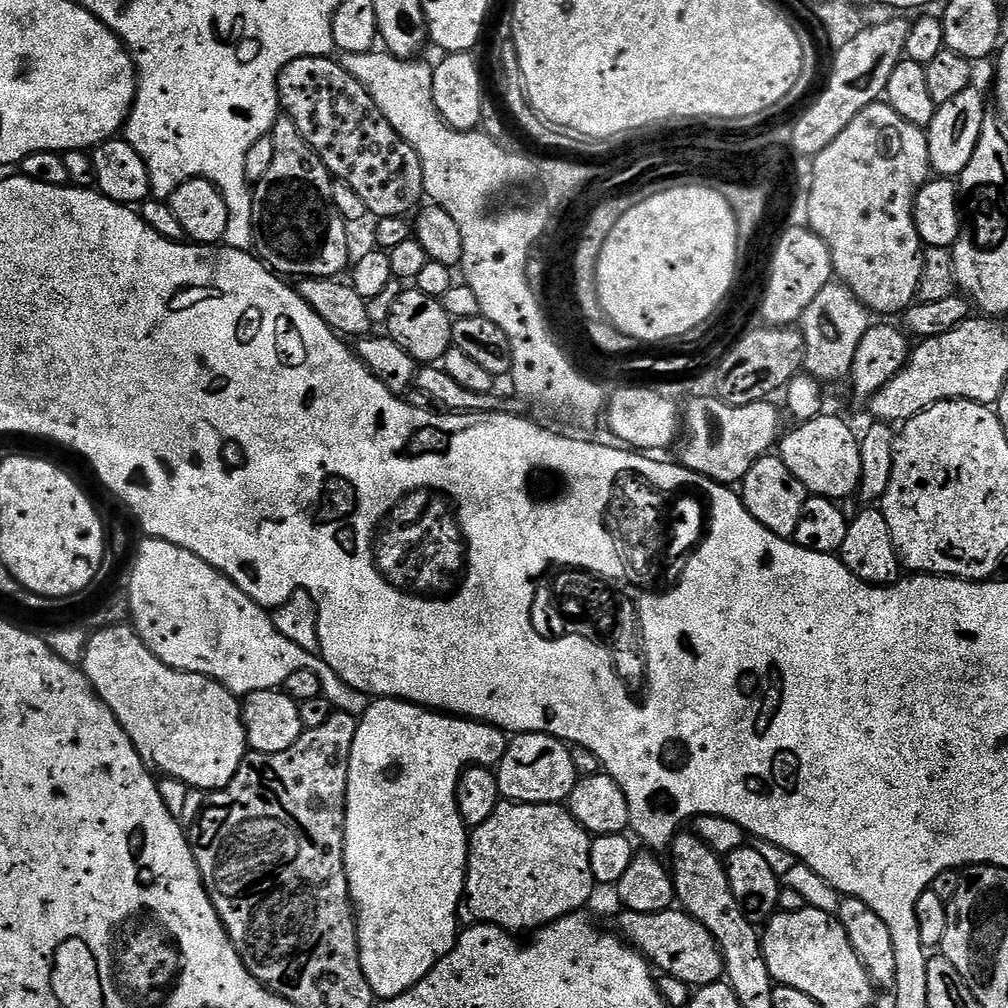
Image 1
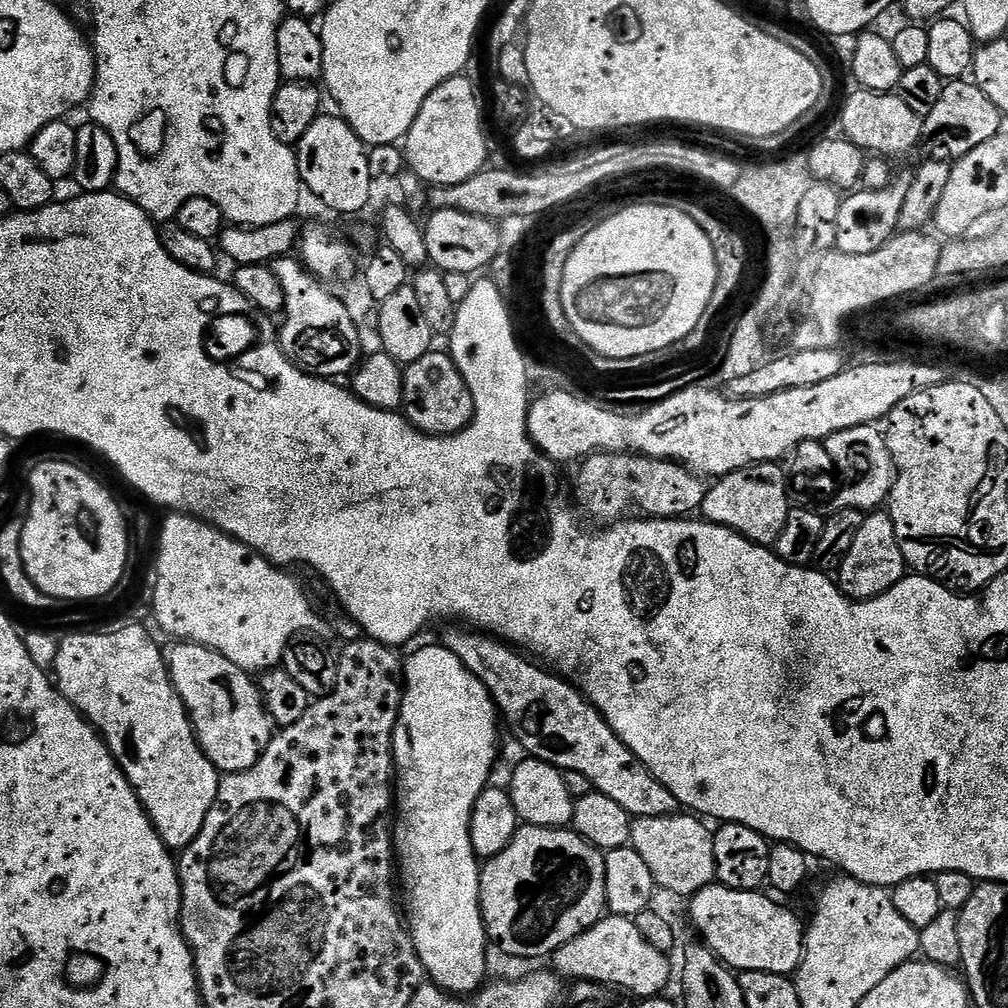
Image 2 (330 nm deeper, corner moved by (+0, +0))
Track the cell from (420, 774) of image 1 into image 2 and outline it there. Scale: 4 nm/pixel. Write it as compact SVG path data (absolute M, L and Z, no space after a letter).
M443 643L428 644L420 648L412 657L404 660L404 697L400 713L396 719L396 729L392 735L392 759L394 761L394 852L398 857L398 872L404 875L404 888L402 884L402 896L408 899L408 912L406 908L406 924L412 933L412 941L420 961L424 967L427 979L437 988L443 988L449 994L455 994L461 998L475 993L485 983L484 971L488 968L488 956L484 951L490 948L488 934L484 930L484 919L480 913L480 869L481 861L472 849L470 842L470 822L472 811L476 805L476 799L485 788L489 787L488 775L496 764L496 743L500 736L496 733L496 720L498 721L498 709L495 700L486 690L486 686L456 657L453 652L445 648Z

